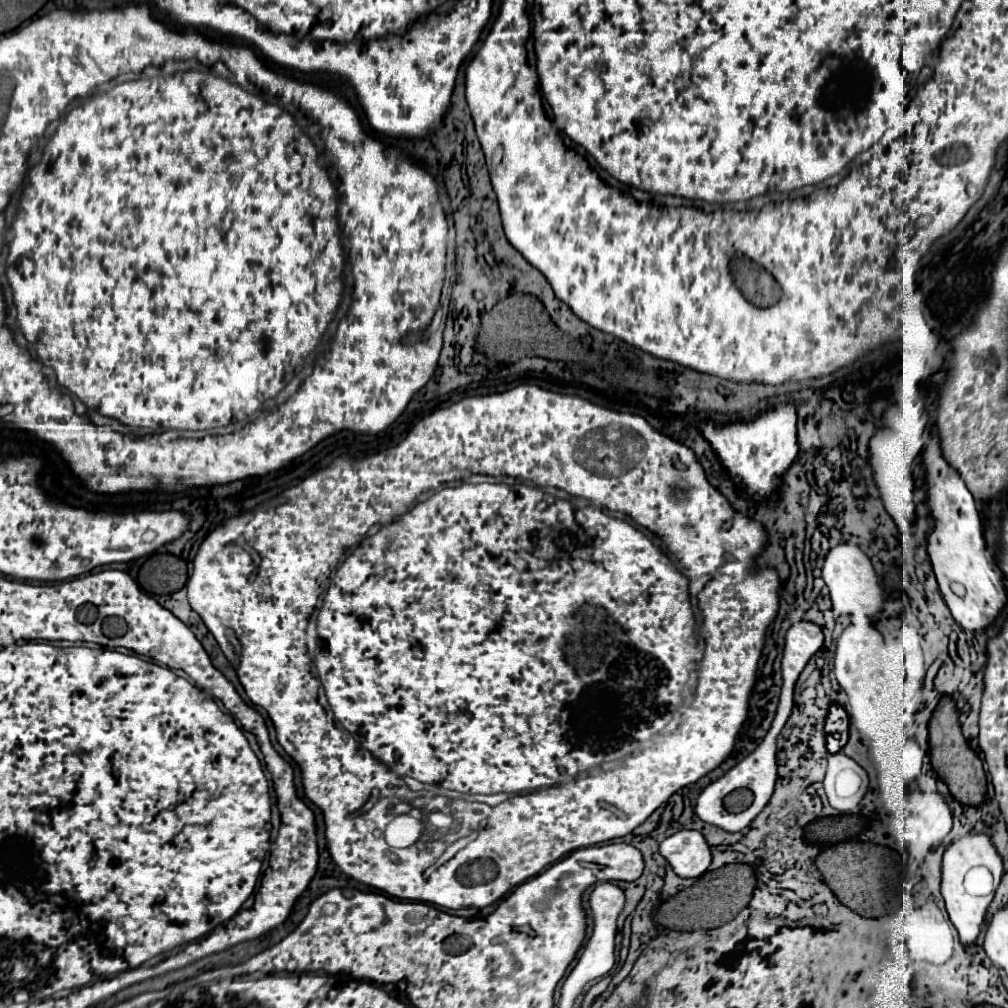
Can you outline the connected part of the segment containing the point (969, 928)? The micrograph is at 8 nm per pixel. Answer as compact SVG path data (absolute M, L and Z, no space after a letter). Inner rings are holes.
M970 834L970 836L964 836L964 838L956 840L952 846L946 848L944 858L942 858L942 894L944 894L944 900L946 900L946 910L950 914L950 920L956 926L960 942L964 946L970 946L970 944L976 942L976 938L980 934L980 928L986 920L988 906L990 906L990 904L986 904L986 896L972 896L964 886L966 874L972 868L978 868L978 866L986 868L992 874L994 886L1000 884L1000 878L1002 878L1002 872L1004 872L1002 870L1002 858L998 856L996 848L990 842L990 836L986 836L986 834Z

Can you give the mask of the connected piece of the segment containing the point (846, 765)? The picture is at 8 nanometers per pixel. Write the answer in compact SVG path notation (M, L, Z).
M844 752L828 756L824 792L838 814L850 814L868 790L868 774Z

